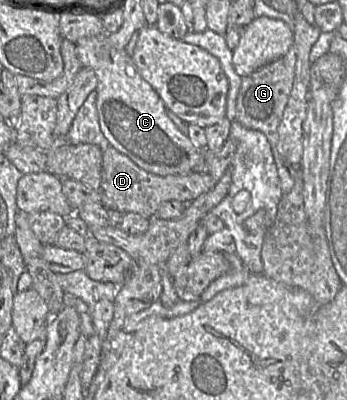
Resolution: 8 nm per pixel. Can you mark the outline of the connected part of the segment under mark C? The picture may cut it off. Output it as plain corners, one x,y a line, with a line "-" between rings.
107,34
80,38
75,43
75,53
82,66
91,68
97,76
97,85
95,89
97,94
96,110
99,118
100,130
112,147
114,147
120,153
128,156
137,166
139,166
143,170
159,176
187,175
193,172
194,167
198,163
206,162
206,150
196,146
187,135
183,134
177,128
172,120
166,115
166,106
164,105
157,92
140,75
136,65
133,62
132,57
126,53
125,49
117,49
109,44
107,42

